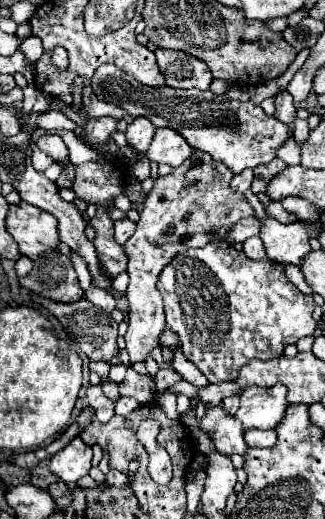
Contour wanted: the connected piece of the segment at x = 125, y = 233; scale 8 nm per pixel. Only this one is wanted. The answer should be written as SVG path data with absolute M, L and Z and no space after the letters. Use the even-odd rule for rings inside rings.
M124 219L124 221L116 221L116 227L114 227L114 231L116 231L116 241L118 243L126 243L128 241L128 237L136 231L136 223L132 223L130 219Z

